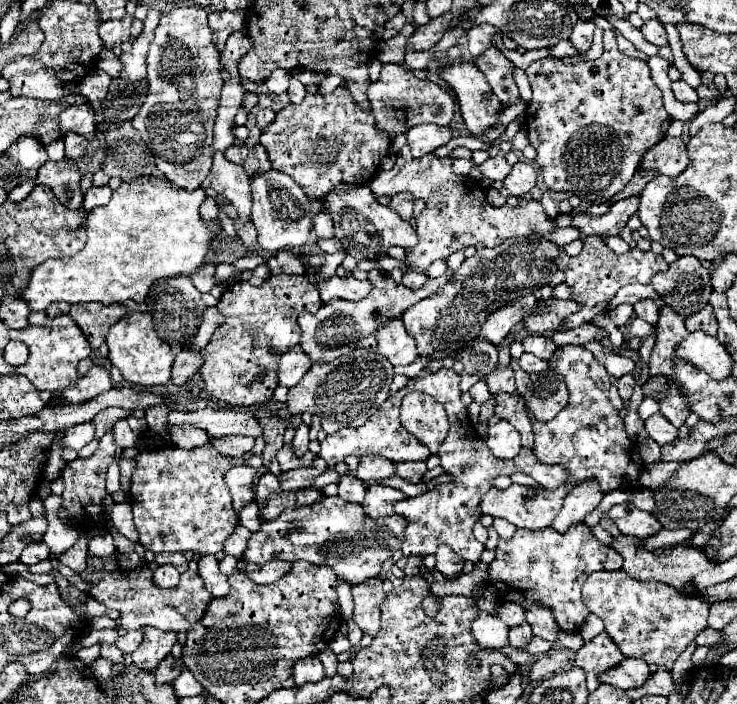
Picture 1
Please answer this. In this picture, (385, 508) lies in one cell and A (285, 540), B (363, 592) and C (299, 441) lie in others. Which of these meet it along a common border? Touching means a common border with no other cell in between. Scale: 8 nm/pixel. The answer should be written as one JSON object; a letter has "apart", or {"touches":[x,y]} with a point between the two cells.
{"A":{"touches":[374,517]},"B":"apart","C":"apart"}

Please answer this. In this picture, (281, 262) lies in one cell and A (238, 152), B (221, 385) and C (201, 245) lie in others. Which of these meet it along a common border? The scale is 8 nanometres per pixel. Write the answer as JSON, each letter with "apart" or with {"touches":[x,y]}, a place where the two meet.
{"A":"apart","B":{"touches":[288,274]},"C":"apart"}

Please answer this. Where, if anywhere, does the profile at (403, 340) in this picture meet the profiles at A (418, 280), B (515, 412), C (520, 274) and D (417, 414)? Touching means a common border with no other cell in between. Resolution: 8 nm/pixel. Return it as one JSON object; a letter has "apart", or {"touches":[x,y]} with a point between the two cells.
{"A":"apart","B":"apart","C":{"touches":[410,336]},"D":"apart"}

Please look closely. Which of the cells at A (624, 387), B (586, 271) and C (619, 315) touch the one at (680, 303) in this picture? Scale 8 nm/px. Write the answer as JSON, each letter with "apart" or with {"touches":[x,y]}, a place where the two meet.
{"A":"apart","B":{"touches":[659,273]},"C":"apart"}

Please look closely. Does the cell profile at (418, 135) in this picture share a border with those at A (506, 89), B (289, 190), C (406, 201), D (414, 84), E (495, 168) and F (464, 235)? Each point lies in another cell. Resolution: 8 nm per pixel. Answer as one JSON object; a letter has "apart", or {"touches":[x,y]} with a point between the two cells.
{"A":"apart","B":"apart","C":"apart","D":{"touches":[427,123]},"E":"apart","F":{"touches":[414,156]}}

